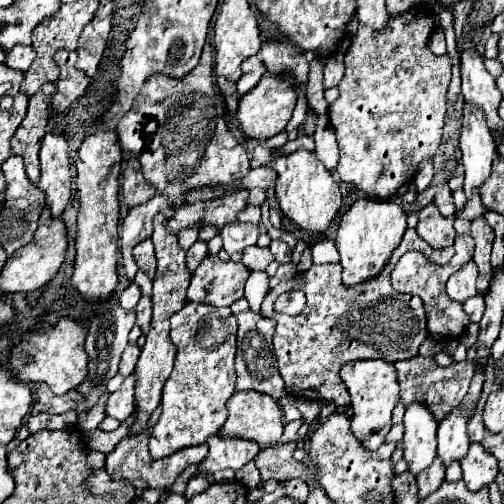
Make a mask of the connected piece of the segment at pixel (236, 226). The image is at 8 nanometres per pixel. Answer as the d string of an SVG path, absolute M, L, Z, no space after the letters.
M232 221L228 223L222 231L222 247L226 253L236 253L236 251L244 251L246 247L254 245L256 239L260 235L260 227L250 225L250 223L240 223L240 221Z

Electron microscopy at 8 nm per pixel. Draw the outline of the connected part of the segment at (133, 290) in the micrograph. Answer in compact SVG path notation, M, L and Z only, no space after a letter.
M132 283L132 285L130 285L128 289L124 289L122 295L120 295L120 305L122 305L122 309L124 309L124 311L134 311L140 297L142 297L142 295L140 295L140 289Z

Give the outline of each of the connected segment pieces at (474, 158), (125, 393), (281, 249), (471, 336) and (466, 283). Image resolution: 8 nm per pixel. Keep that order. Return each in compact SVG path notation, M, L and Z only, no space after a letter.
M464 105L460 149L462 149L462 165L466 169L464 193L466 197L470 197L478 193L482 183L486 183L486 177L490 177L490 165L498 153L482 111L468 105Z
M128 375L122 387L110 393L106 401L106 417L114 417L118 421L126 421L134 411L134 377Z
M274 239L272 243L270 243L270 251L272 251L272 255L274 255L274 259L278 261L278 263L288 263L290 261L290 247L284 243L284 241L280 241L280 239Z
M470 323L468 329L465 331L465 336L467 339L459 339L460 343L463 344L467 349L475 345L478 339L478 334L480 330L479 323Z
M468 261L458 273L454 273L448 283L446 283L446 293L450 299L464 303L466 299L476 295L476 279L478 279L478 269L474 267L474 261Z

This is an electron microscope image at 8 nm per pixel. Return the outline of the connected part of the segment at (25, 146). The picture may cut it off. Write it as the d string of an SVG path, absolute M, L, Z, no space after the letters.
M46 83L40 87L38 93L34 93L30 97L30 105L28 105L28 113L24 117L24 123L16 129L16 133L12 137L12 153L24 157L26 173L28 173L28 179L32 183L38 183L38 179L40 179L38 151L40 151L42 137L46 133L48 115L50 115L48 113L50 99L54 93L56 93L54 83Z

